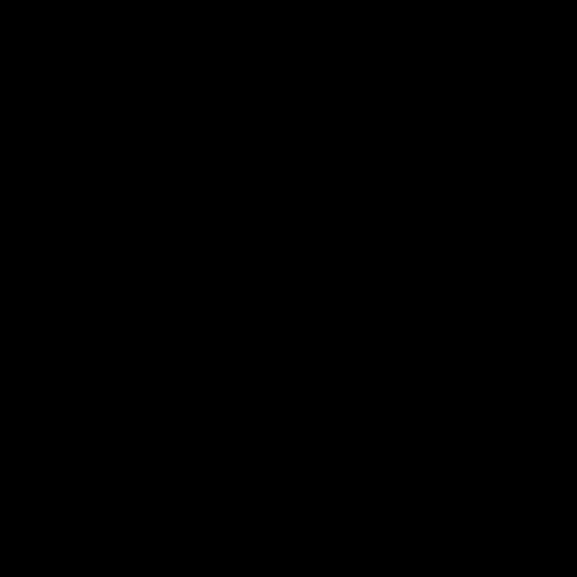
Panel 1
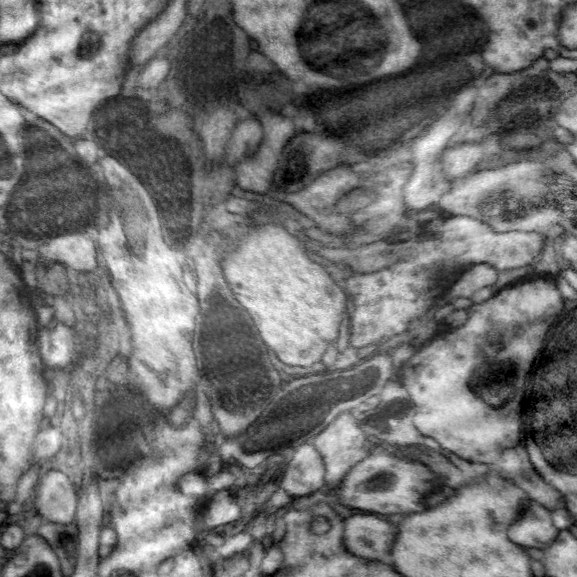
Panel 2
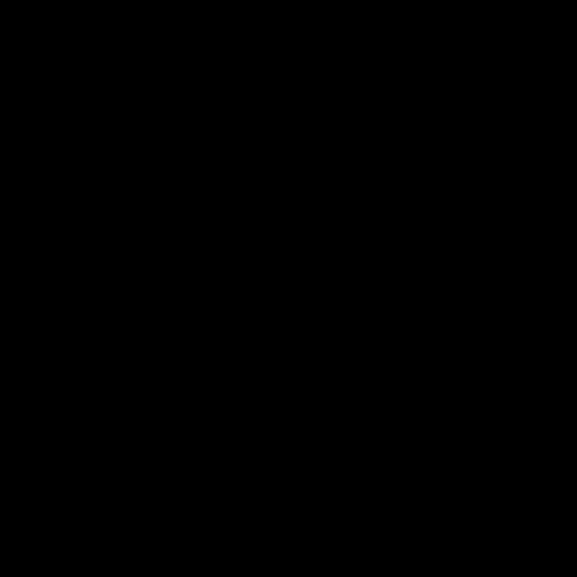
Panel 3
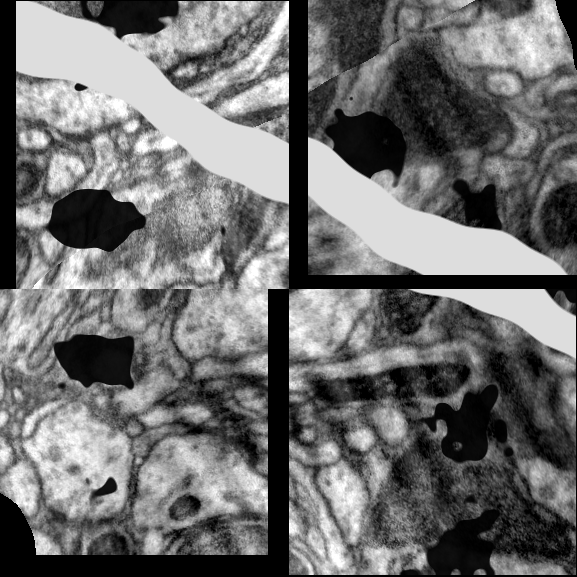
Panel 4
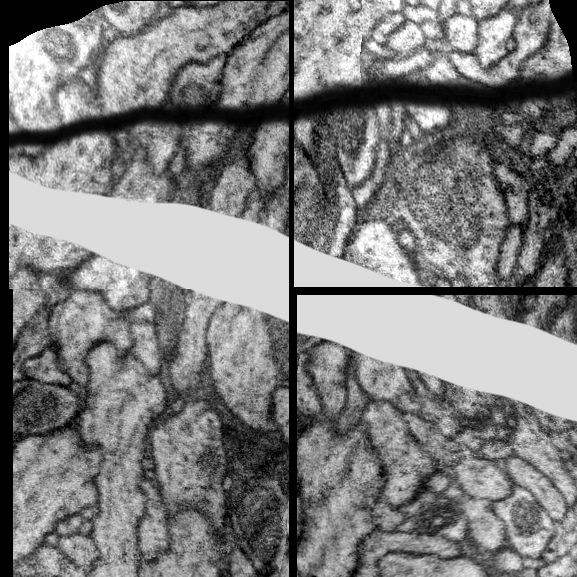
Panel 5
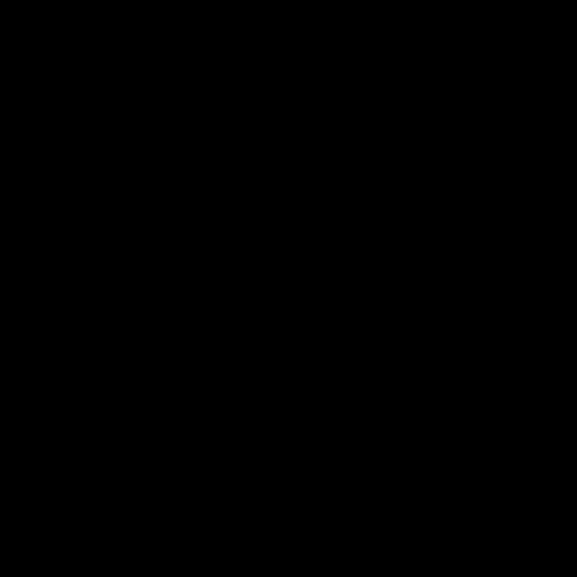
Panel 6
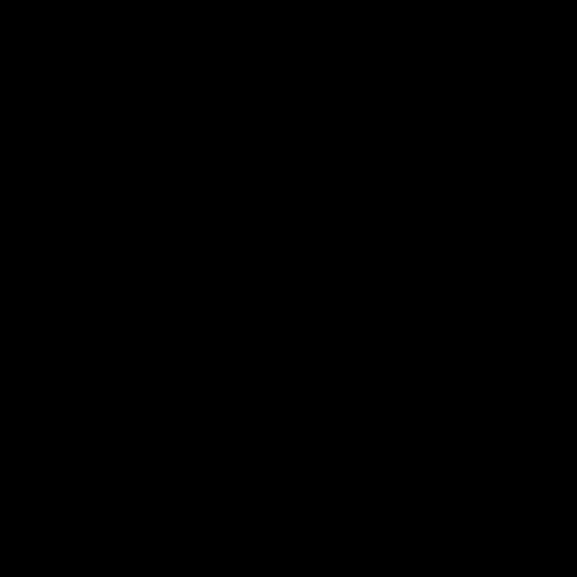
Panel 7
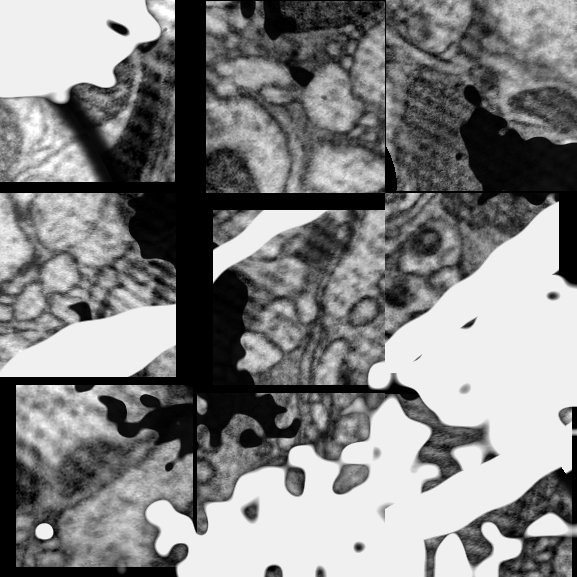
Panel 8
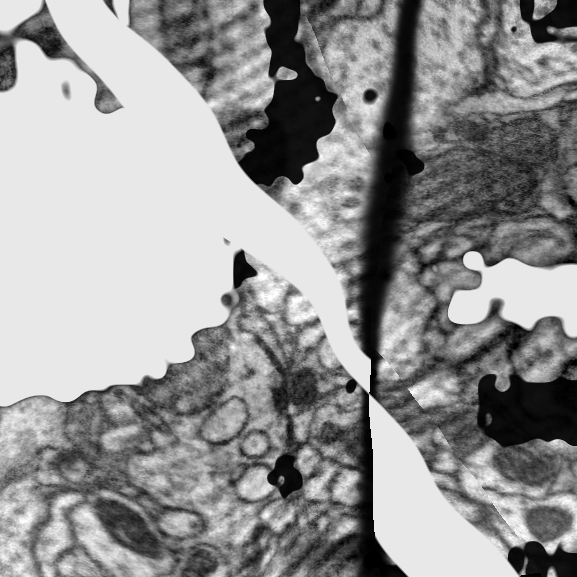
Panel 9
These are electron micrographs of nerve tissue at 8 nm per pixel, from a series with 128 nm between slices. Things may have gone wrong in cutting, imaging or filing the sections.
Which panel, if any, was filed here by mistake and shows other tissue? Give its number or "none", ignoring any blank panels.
5

